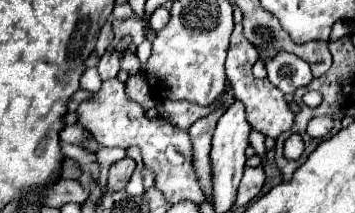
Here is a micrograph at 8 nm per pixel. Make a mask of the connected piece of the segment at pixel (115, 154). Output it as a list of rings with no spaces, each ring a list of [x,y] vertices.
[[[104,147],[104,149],[100,149],[96,155],[98,155],[98,161],[100,161],[100,165],[102,165],[100,183],[106,185],[106,177],[108,177],[108,167],[110,167],[110,163],[116,163],[118,159],[124,159],[124,157],[126,157],[126,149],[124,149],[124,147],[112,147],[112,149]]]

